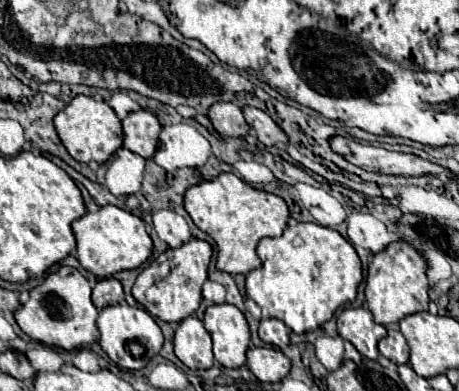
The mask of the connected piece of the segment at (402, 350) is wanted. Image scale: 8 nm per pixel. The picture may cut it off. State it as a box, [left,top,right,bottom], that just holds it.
[378,329,408,363]

